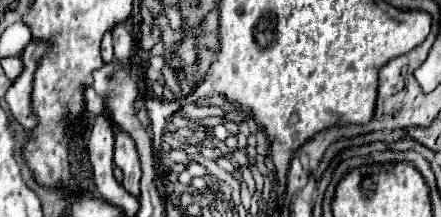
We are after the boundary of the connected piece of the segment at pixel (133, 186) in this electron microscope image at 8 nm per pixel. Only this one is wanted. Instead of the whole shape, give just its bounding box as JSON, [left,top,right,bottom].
[114,129,140,197]

